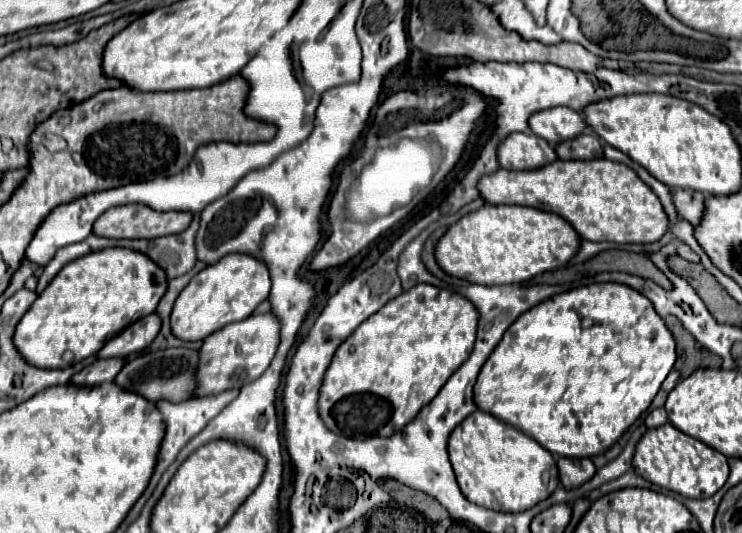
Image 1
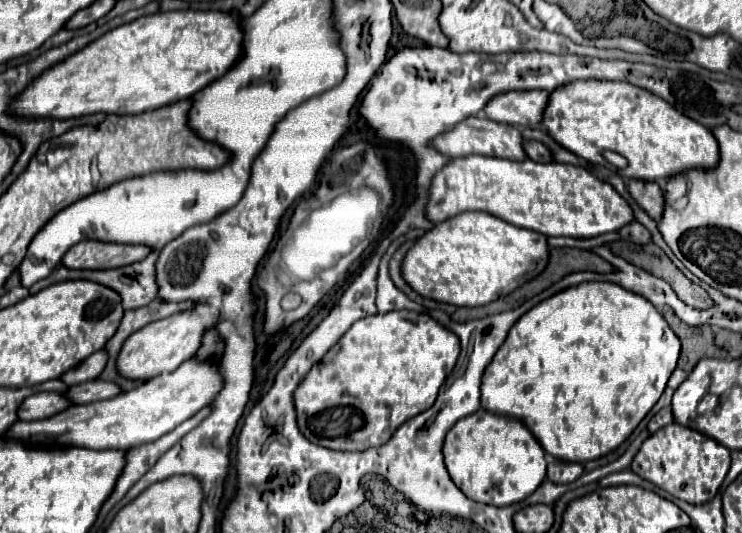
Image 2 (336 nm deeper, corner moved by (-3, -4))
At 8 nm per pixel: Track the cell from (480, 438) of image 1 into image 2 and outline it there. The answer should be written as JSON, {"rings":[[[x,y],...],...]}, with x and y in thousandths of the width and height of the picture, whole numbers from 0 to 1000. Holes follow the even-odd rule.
{"rings":[[[652,767],[620,786],[601,816],[598,869],[628,932],[655,947],[690,947],[717,929],[736,895],[733,842],[712,801],[690,782],[666,779]]]}

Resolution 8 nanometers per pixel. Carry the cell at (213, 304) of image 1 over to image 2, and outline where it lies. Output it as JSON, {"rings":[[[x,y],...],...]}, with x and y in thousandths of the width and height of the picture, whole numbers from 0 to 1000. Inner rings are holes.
{"rings":[[[264,572],[261,583],[240,587],[240,591],[224,595],[218,602],[208,602],[191,617],[186,617],[183,625],[178,625],[167,640],[167,647],[156,670],[156,696],[167,711],[199,715],[199,711],[208,711],[218,700],[229,700],[229,696],[240,692],[243,681],[248,681],[251,674],[256,674],[267,659],[270,640],[272,640],[272,625],[278,617],[286,617],[291,598],[294,598],[291,576]]]}

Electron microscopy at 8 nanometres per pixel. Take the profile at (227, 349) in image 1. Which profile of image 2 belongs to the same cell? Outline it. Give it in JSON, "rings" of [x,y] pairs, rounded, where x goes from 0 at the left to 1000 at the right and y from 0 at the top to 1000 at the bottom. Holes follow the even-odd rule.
{"rings":[[[253,674],[237,696],[208,707],[189,726],[164,737],[159,745],[129,752],[119,760],[97,760],[75,782],[54,790],[22,790],[3,820],[27,831],[54,831],[54,835],[92,835],[113,842],[164,842],[173,846],[183,835],[210,827],[221,812],[232,809],[237,797],[259,782],[259,775],[283,760],[286,745],[296,734],[296,696],[294,685],[280,677]]]}

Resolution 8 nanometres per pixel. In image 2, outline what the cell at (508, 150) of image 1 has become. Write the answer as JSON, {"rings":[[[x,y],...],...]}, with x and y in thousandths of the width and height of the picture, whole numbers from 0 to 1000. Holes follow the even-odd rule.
{"rings":[[[631,220],[625,227],[620,227],[617,235],[612,235],[606,246],[593,250],[590,257],[582,261],[580,268],[588,283],[593,283],[596,291],[604,295],[623,295],[623,291],[663,291],[663,295],[674,295],[674,298],[690,298],[690,302],[704,302],[709,298],[709,287],[704,280],[704,253],[701,246],[695,246],[693,235],[682,235],[682,231],[671,231],[663,227],[658,220]]]}

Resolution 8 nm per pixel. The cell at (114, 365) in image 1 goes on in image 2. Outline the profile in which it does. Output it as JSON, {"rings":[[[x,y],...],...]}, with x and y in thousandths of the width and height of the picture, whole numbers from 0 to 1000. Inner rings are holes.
{"rings":[[[49,737],[30,752],[30,760],[24,764],[24,786],[27,790],[62,786],[81,775],[81,767],[89,764],[94,764],[94,752],[86,752],[84,737]]]}

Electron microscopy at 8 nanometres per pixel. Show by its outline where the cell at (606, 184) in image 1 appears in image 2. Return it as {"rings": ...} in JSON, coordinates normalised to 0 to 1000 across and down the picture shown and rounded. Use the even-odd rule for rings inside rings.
{"rings":[[[625,291],[606,298],[585,332],[577,358],[574,411],[593,418],[604,407],[612,407],[625,396],[652,396],[666,407],[679,411],[695,426],[706,426],[739,445],[803,445],[811,437],[833,433],[838,422],[854,415],[849,385],[825,355],[825,347],[803,336],[787,313],[757,310],[757,306],[722,306],[717,298],[685,302],[655,291]]]}

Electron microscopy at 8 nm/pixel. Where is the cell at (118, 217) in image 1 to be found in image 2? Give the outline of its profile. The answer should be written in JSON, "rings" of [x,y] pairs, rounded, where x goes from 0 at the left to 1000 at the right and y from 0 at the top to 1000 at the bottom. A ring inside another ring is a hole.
{"rings":[[[111,452],[92,467],[84,497],[92,505],[159,505],[191,490],[202,475],[194,460],[156,460]]]}

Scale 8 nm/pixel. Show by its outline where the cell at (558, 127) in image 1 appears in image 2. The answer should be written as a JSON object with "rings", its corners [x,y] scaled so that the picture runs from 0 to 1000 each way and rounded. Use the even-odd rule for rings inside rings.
{"rings":[[[717,167],[717,171],[682,171],[663,182],[652,212],[655,220],[704,238],[725,238],[730,227],[730,205],[739,193],[739,171]]]}

